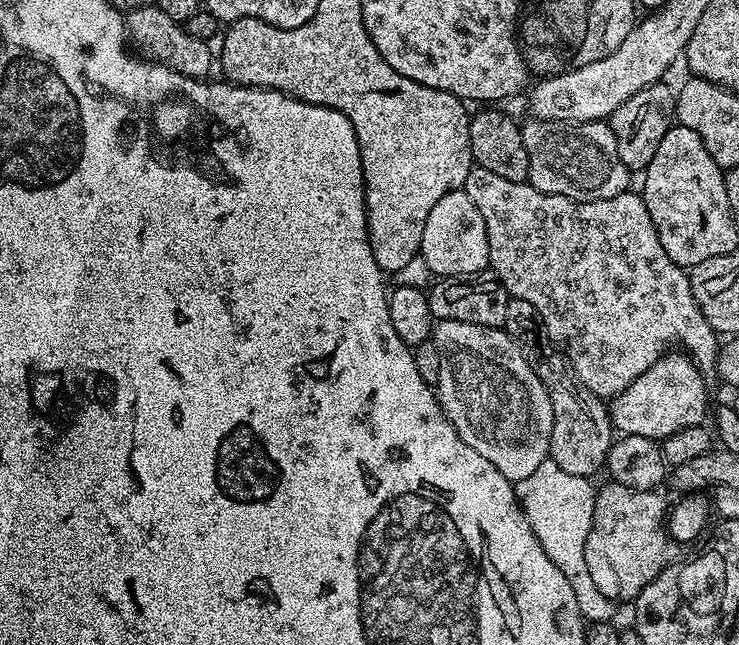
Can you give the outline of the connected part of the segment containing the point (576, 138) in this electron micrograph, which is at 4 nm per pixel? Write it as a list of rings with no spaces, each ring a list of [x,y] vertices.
[[[528,118],[528,121],[523,121],[520,133],[526,146],[526,154],[530,154],[530,174],[527,183],[533,184],[538,190],[582,202],[614,198],[629,191],[630,173],[626,166],[622,166],[622,158],[618,158],[618,142],[612,133],[611,123],[595,120],[581,124],[554,124],[547,120]]]

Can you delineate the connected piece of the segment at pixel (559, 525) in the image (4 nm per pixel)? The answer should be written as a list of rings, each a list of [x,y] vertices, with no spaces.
[[[550,458],[529,474],[526,478],[515,481],[516,497],[520,509],[530,522],[530,530],[534,530],[534,538],[546,550],[546,558],[566,574],[566,582],[570,582],[572,600],[578,602],[578,610],[585,621],[592,624],[606,624],[613,619],[618,608],[617,601],[606,598],[594,581],[590,578],[590,570],[586,566],[584,549],[588,546],[588,535],[594,518],[594,502],[596,488],[593,481],[586,476],[566,474],[562,466],[558,466]]]

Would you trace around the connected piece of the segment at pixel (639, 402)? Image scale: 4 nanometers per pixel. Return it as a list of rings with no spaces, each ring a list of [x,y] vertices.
[[[669,350],[654,362],[626,390],[622,390],[617,396],[611,397],[610,415],[613,429],[617,433],[626,436],[641,436],[650,438],[657,442],[663,442],[670,434],[678,434],[678,430],[686,430],[690,426],[701,426],[705,423],[704,415],[708,412],[708,388],[706,378],[698,370],[698,366],[693,362],[691,356],[680,350]]]

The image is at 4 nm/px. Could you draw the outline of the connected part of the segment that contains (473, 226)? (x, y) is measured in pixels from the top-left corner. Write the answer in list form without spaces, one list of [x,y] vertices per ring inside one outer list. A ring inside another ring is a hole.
[[[463,190],[438,198],[434,210],[430,210],[430,215],[426,218],[426,227],[422,229],[419,256],[426,258],[426,266],[430,266],[432,275],[436,278],[465,276],[488,268],[486,222],[482,222],[478,206],[470,202]]]

